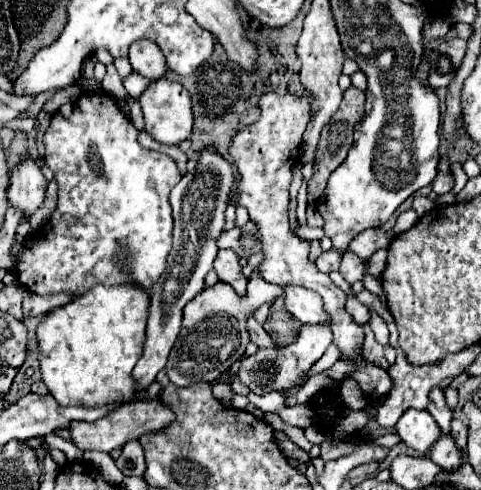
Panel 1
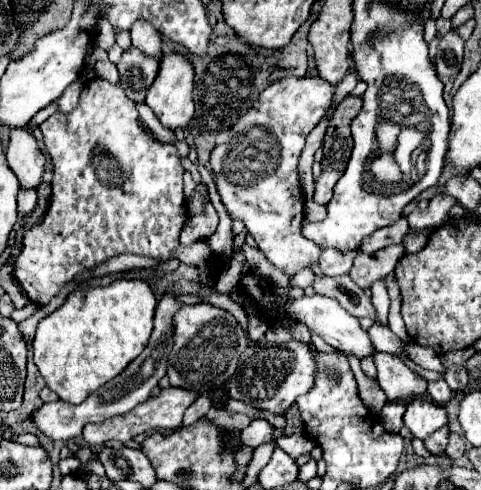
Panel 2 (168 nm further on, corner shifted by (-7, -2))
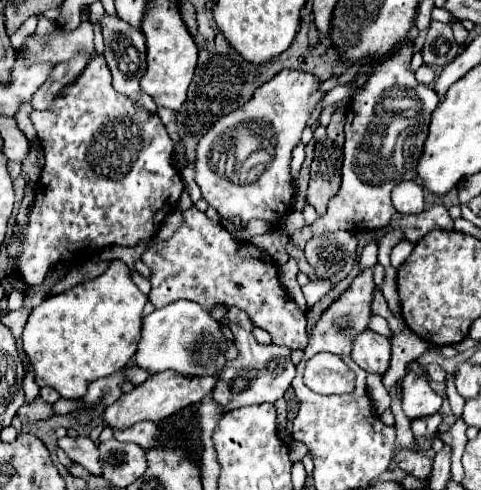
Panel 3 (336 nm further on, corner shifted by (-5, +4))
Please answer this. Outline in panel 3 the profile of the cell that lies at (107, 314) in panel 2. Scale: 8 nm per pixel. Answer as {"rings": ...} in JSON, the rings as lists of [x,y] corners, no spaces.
{"rings":[[[112,260],[106,272],[100,274],[98,278],[76,284],[74,288],[58,296],[46,298],[28,316],[28,322],[22,334],[22,340],[24,340],[22,348],[34,366],[36,384],[40,388],[42,386],[54,388],[62,398],[78,400],[86,394],[90,382],[122,370],[136,352],[136,346],[140,340],[140,328],[142,328],[140,314],[146,302],[148,302],[148,296],[144,296],[138,290],[138,286],[132,282],[132,268],[122,260]]]}

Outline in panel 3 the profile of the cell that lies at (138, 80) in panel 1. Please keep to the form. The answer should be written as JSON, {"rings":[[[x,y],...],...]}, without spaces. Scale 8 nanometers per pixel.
{"rings":[[[104,14],[102,20],[102,34],[104,34],[104,58],[108,62],[108,68],[112,72],[114,78],[114,88],[122,94],[126,94],[128,98],[132,98],[136,104],[144,106],[150,112],[156,112],[156,104],[154,100],[142,92],[140,88],[140,78],[146,72],[146,46],[144,46],[144,34],[142,30],[130,26],[128,22],[120,20],[118,16],[108,16]]]}

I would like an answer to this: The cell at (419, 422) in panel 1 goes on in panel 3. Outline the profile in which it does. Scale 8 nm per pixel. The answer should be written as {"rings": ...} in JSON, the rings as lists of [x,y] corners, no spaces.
{"rings":[[[408,372],[402,378],[402,408],[410,420],[430,416],[440,410],[442,398],[430,388],[426,376]]]}

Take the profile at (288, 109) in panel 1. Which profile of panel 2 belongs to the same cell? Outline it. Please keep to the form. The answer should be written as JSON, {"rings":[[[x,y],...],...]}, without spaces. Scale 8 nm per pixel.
{"rings":[[[282,78],[274,84],[270,84],[256,104],[250,108],[248,114],[244,114],[238,124],[232,128],[234,136],[230,142],[220,144],[212,152],[212,170],[216,172],[216,190],[226,204],[226,210],[232,218],[240,218],[252,238],[258,242],[258,248],[264,252],[264,256],[280,268],[288,278],[296,276],[302,268],[310,268],[318,264],[318,258],[322,254],[322,248],[314,244],[312,240],[302,236],[302,222],[304,222],[304,200],[298,180],[298,158],[304,148],[306,136],[314,130],[314,126],[320,122],[320,118],[326,114],[330,102],[334,96],[334,88],[320,78]]]}

